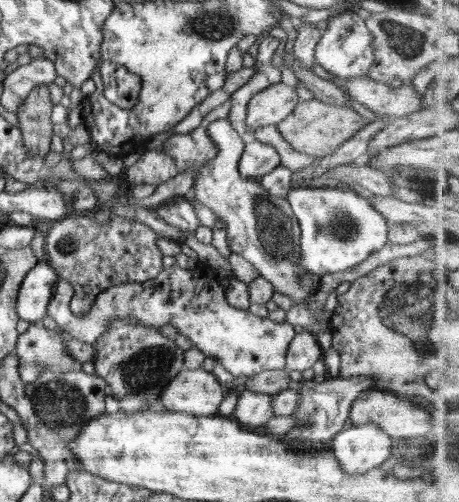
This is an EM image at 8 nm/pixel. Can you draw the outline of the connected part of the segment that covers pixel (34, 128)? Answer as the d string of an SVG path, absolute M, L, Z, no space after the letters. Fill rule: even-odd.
M46 84L32 88L24 102L18 107L16 116L29 154L46 157L51 152L52 107L50 89Z

